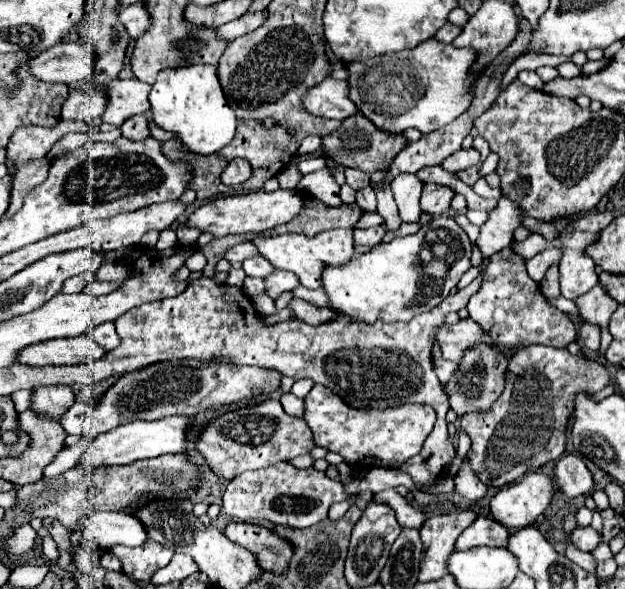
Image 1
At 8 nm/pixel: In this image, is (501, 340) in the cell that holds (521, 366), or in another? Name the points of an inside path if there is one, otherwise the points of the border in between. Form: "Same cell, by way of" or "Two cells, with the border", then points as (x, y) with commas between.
Two cells, with the border (499, 399), (507, 383), (508, 363), (511, 362), (513, 353), (520, 352), (524, 347), (537, 344), (556, 348)

